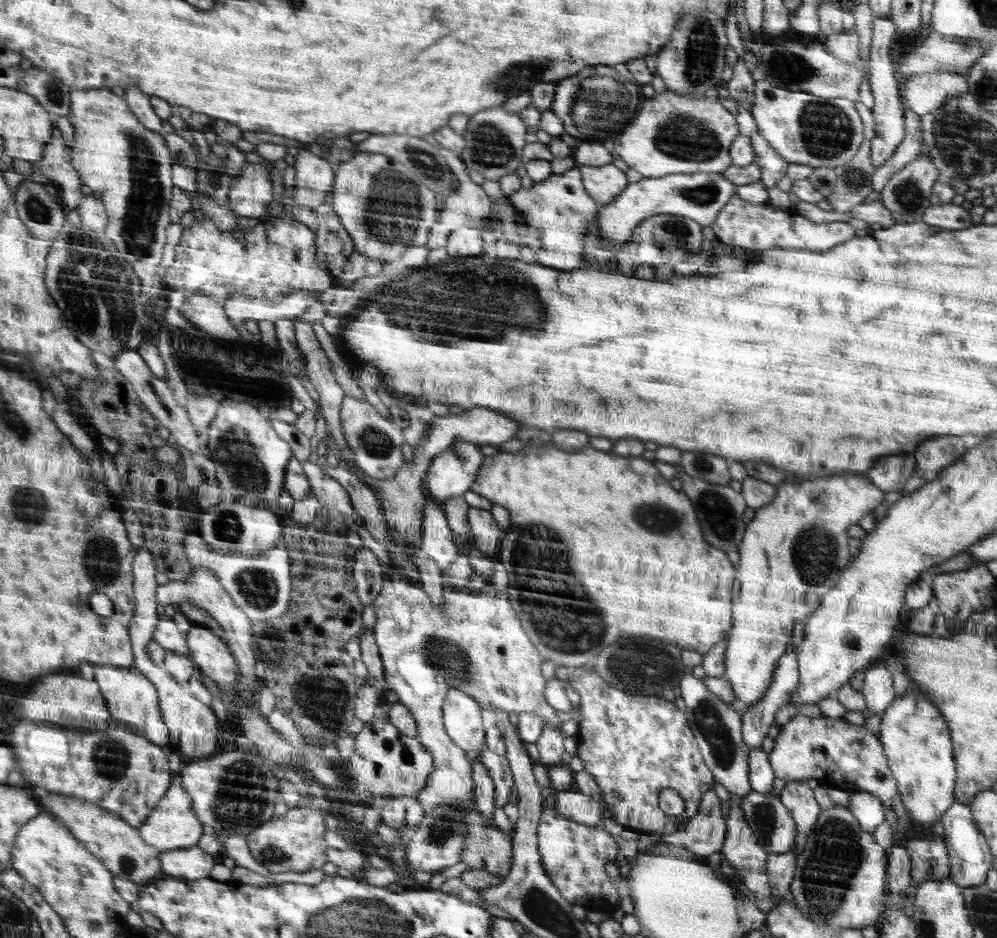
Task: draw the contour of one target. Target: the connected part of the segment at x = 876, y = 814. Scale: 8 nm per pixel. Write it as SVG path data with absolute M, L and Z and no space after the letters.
M868 792L852 793L847 807L856 817L864 832L873 833L885 821L882 802Z

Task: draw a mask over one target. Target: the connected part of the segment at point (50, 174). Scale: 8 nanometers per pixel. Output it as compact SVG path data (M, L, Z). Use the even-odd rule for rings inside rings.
M58 129L54 132L44 157L35 166L62 192L64 204L70 209L76 209L82 200L82 182L78 178L79 172L72 165L72 160L72 150L64 144L62 132Z

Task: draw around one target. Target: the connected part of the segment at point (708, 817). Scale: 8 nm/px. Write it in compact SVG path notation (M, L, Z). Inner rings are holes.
M713 789L702 798L698 814L672 833L663 833L659 842L681 846L696 855L708 857L722 849L727 822L722 817L720 799Z

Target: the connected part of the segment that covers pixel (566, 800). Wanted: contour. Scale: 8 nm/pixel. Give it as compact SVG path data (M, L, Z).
M578 790L555 792L553 802L556 802L557 814L574 822L585 823L588 826L598 825L601 821L600 803L587 797Z

